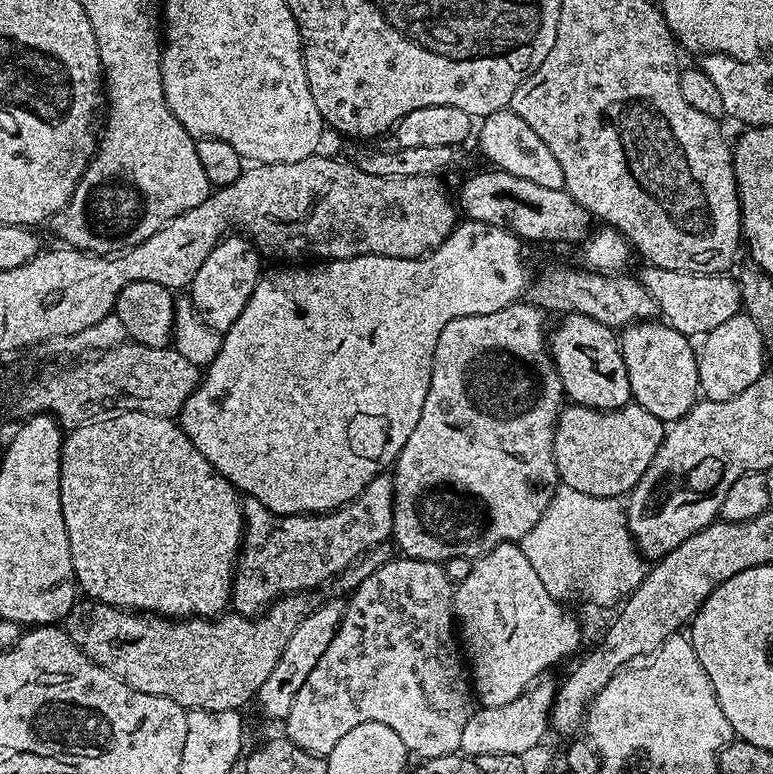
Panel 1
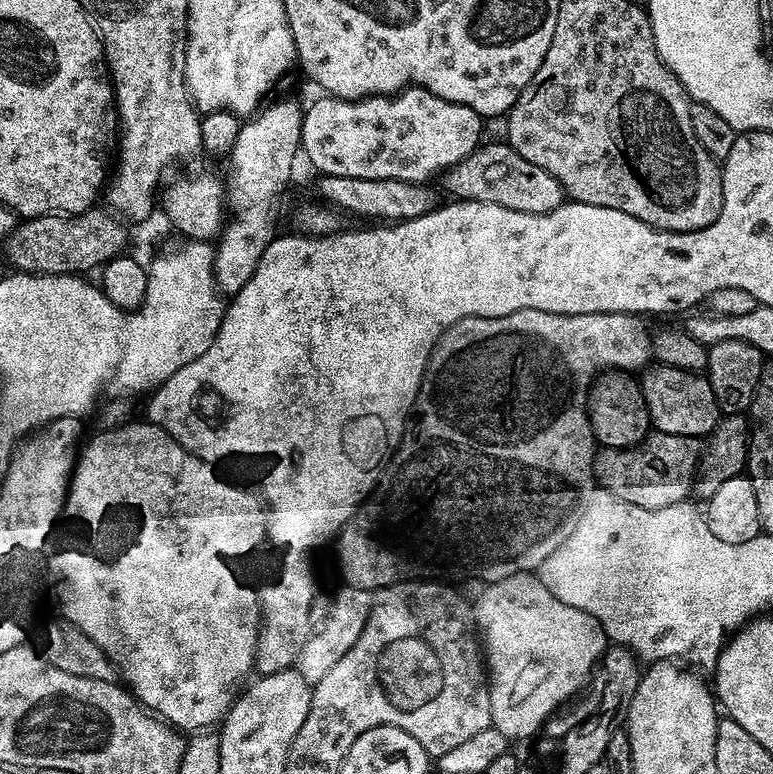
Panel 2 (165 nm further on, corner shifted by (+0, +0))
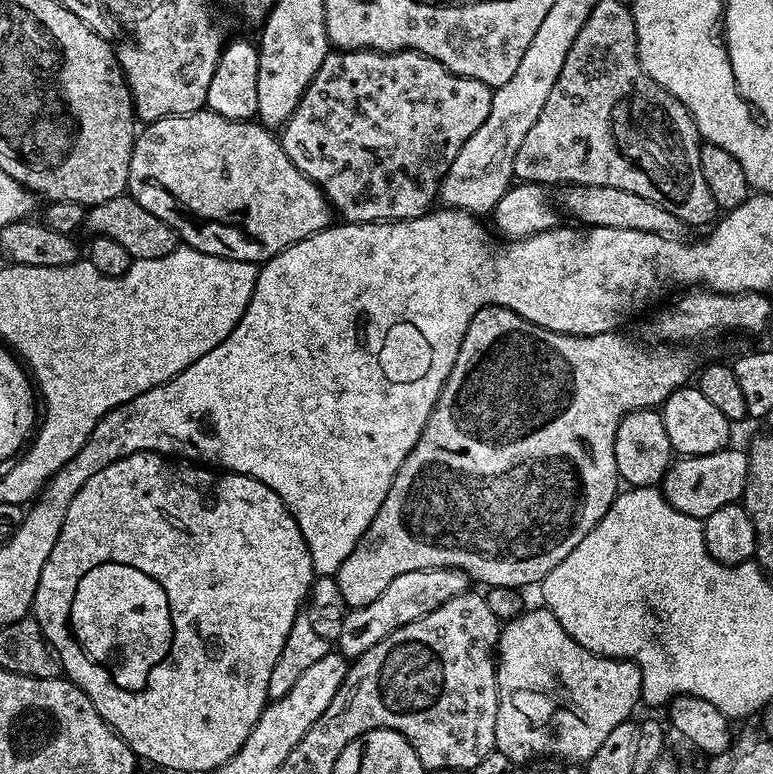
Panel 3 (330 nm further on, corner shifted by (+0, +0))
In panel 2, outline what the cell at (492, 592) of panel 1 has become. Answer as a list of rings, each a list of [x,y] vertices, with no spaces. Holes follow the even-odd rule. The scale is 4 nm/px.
[[[536,574],[507,576],[505,580],[489,583],[486,594],[475,601],[474,615],[482,652],[486,657],[492,727],[510,742],[535,737],[545,721],[557,710],[563,709],[589,683],[610,644],[602,626],[593,616],[554,598]]]

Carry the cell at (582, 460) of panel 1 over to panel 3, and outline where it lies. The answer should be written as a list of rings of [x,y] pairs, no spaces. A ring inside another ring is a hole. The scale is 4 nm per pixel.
[[[729,446],[714,454],[677,459],[664,475],[662,491],[674,510],[703,521],[704,517],[714,514],[714,510],[722,510],[722,506],[737,503],[743,497],[747,477],[747,451],[740,449],[739,452],[735,446]]]

